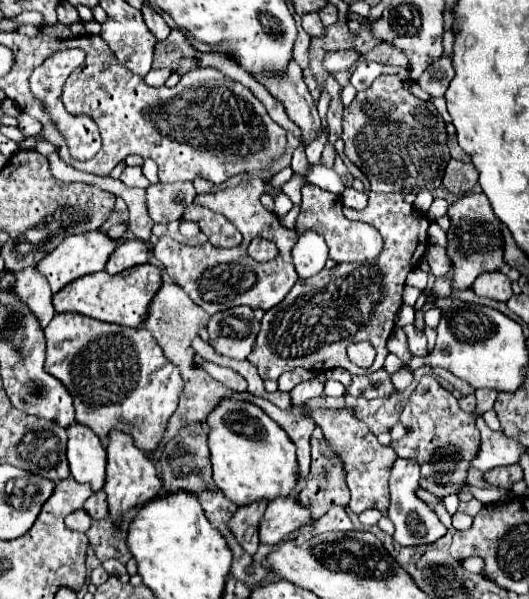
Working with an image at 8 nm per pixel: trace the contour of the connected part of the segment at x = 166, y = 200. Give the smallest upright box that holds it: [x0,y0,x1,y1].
[146,183,196,223]

